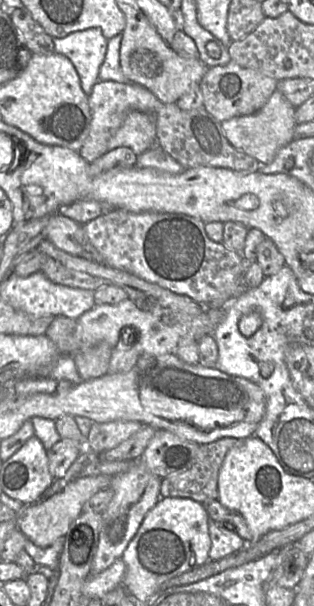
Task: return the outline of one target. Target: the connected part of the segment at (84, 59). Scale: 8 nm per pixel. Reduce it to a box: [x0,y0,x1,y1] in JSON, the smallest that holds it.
[53,27,108,95]

